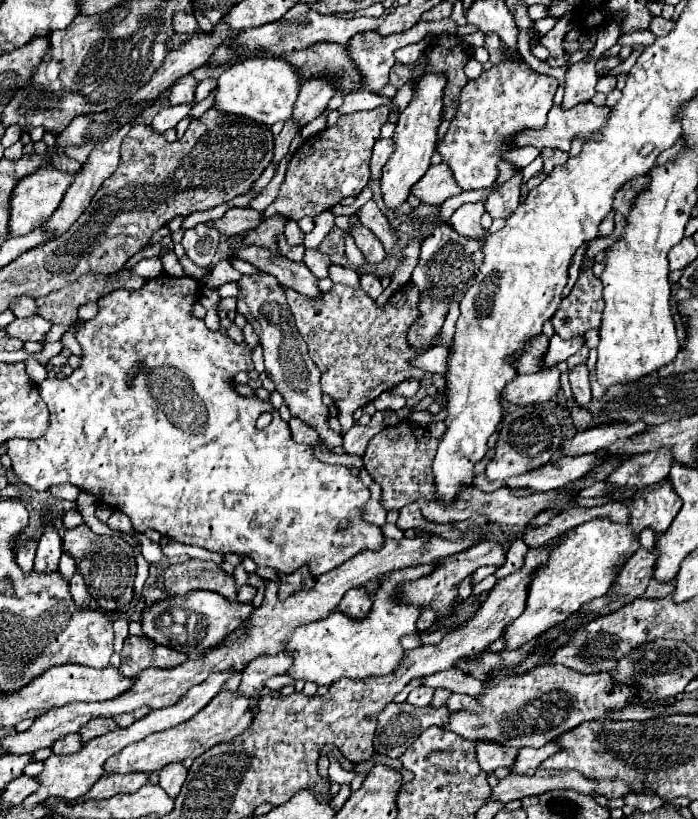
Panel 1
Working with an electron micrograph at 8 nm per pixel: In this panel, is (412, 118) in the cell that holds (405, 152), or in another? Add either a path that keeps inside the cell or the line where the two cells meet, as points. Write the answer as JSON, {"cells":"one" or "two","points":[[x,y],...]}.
{"cells":"one","points":[[408,135]]}

